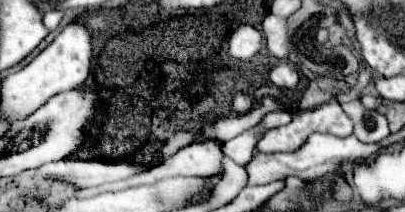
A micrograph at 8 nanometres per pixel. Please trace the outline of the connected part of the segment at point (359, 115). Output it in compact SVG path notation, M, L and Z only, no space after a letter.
M359 100L341 104L341 106L353 118L353 122L355 122L355 136L361 142L381 142L383 138L389 136L387 118L383 114L363 108L363 104Z

